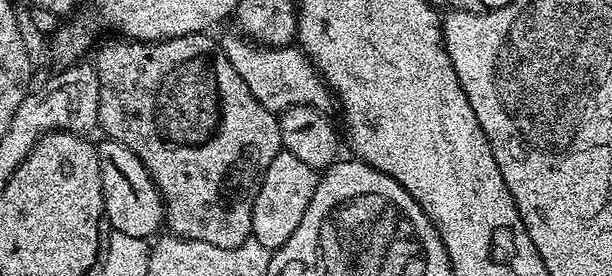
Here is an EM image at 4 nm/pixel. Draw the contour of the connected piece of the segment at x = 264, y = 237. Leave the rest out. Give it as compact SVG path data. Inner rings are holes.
M285 150L278 152L276 158L272 158L272 166L268 166L256 194L256 202L252 208L253 239L271 250L284 246L284 242L292 238L296 226L300 226L300 218L304 218L304 210L308 210L308 202L312 202L312 194L316 194L318 178L316 169L300 162L300 158Z

